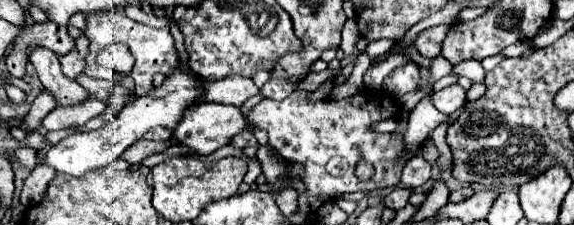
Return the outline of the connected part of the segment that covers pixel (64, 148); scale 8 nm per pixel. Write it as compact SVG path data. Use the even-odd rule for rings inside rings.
M179 69L173 77L167 77L161 87L155 87L153 93L147 93L145 97L135 97L135 101L127 103L113 123L97 131L69 135L67 139L59 141L59 145L53 145L45 155L45 165L53 167L57 173L79 177L79 179L85 177L89 171L95 171L99 167L109 167L129 145L141 139L145 131L157 125L175 129L177 121L181 119L183 109L193 105L199 95L201 95L201 81L195 75L183 73Z

